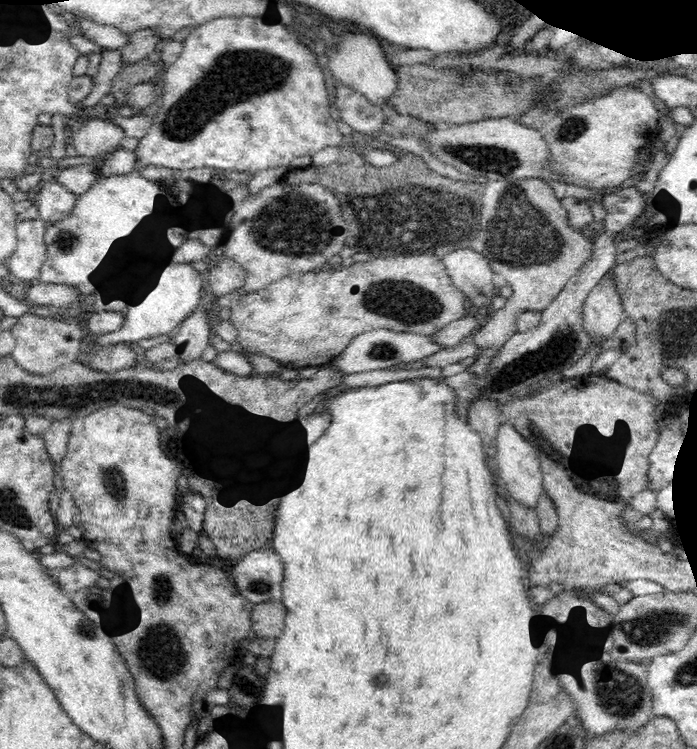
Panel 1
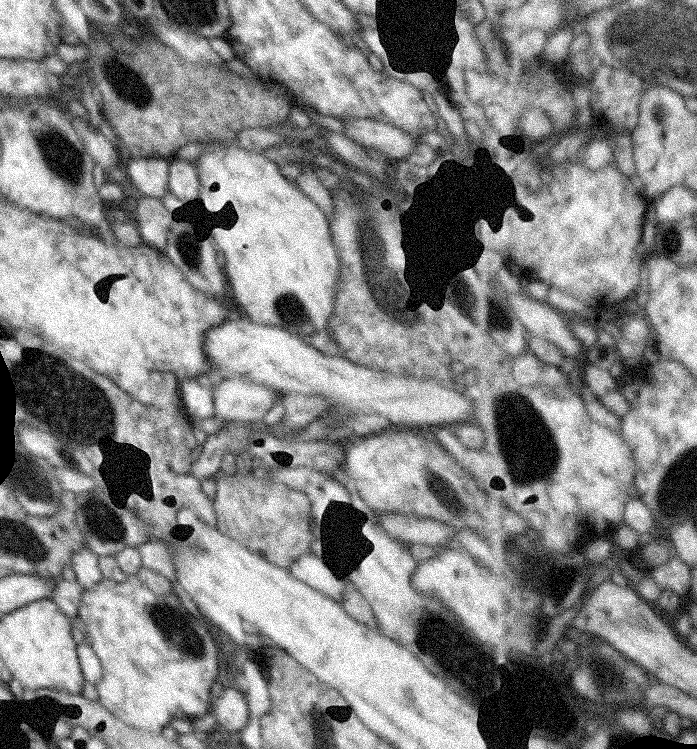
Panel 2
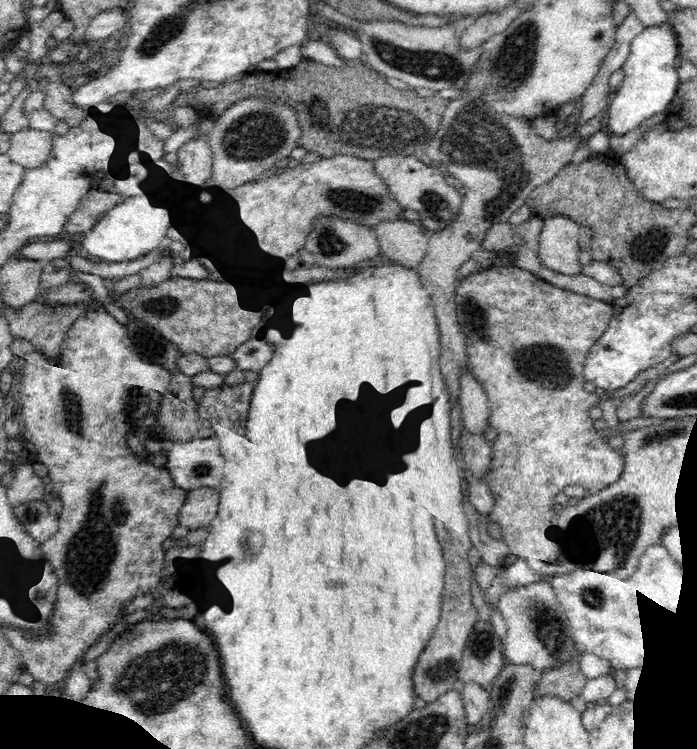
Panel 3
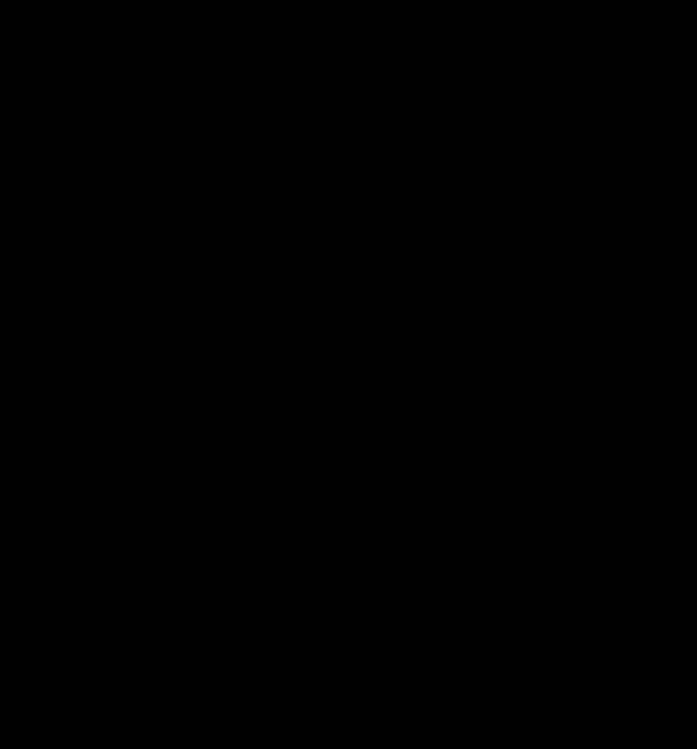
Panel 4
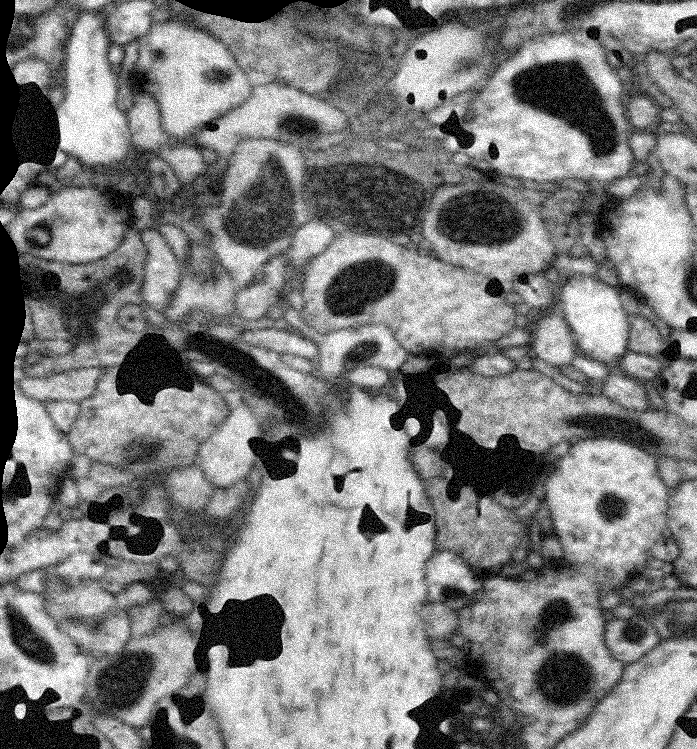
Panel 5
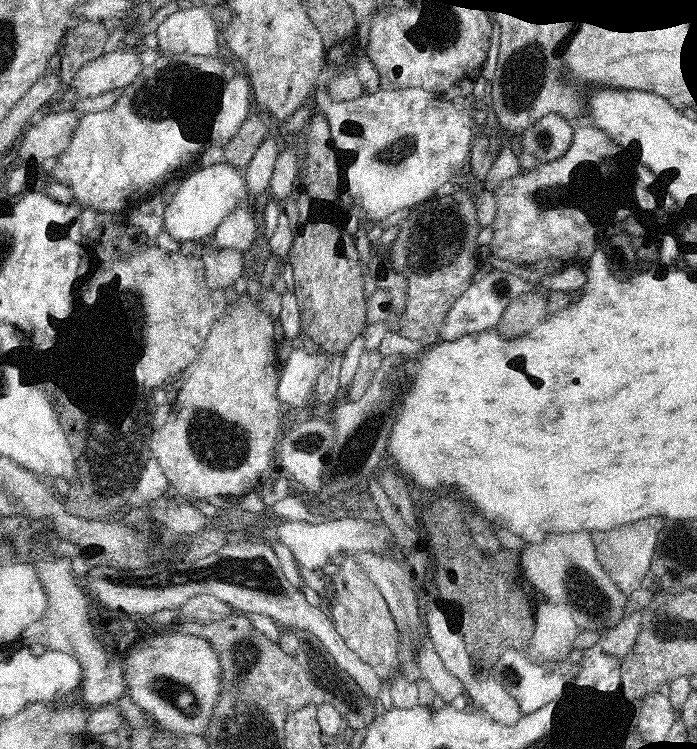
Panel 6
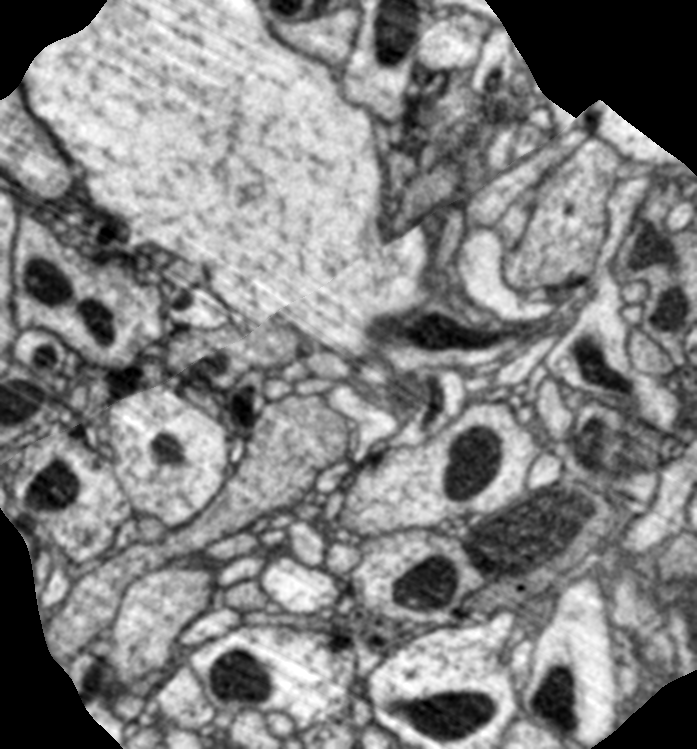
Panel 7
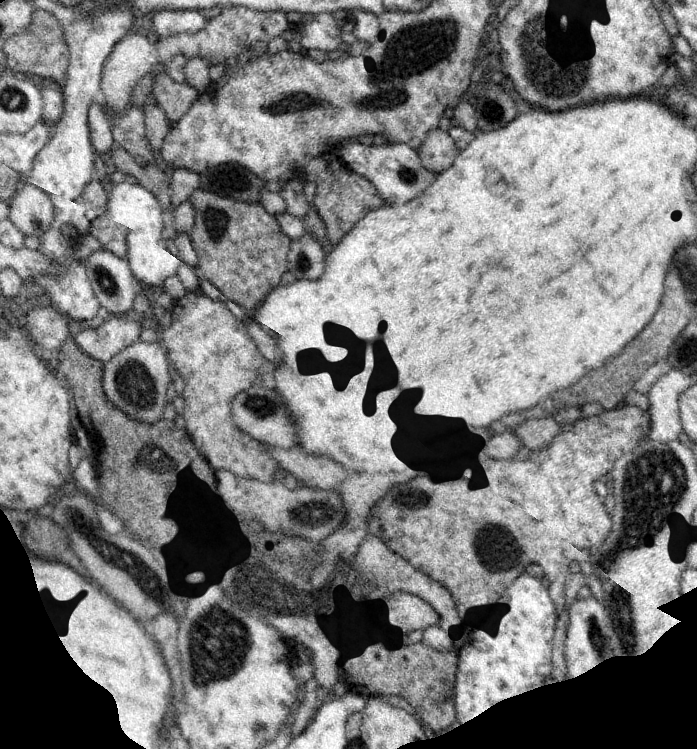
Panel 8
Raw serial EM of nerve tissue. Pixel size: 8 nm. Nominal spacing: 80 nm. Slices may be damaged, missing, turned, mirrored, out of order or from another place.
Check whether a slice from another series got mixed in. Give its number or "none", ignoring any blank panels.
2

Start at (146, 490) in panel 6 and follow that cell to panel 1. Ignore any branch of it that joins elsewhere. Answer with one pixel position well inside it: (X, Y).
(472, 276)

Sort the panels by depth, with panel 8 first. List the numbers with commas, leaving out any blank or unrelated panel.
8, 3, 1, 5, 7, 6

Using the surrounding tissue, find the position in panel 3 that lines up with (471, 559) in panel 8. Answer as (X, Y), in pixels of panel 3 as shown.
(546, 329)

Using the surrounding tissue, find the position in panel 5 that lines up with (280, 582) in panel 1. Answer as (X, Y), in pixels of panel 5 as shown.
(435, 585)

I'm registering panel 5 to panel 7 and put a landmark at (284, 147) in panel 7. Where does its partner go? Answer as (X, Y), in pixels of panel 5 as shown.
(281, 662)

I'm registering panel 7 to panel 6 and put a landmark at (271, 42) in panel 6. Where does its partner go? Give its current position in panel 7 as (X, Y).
(152, 629)

